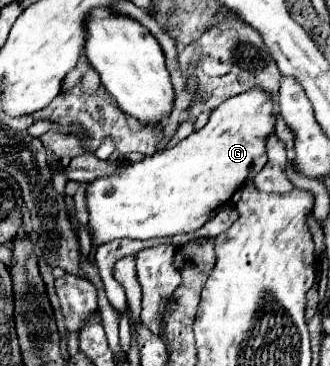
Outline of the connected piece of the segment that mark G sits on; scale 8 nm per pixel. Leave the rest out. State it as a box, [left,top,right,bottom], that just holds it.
[86,85,276,245]

